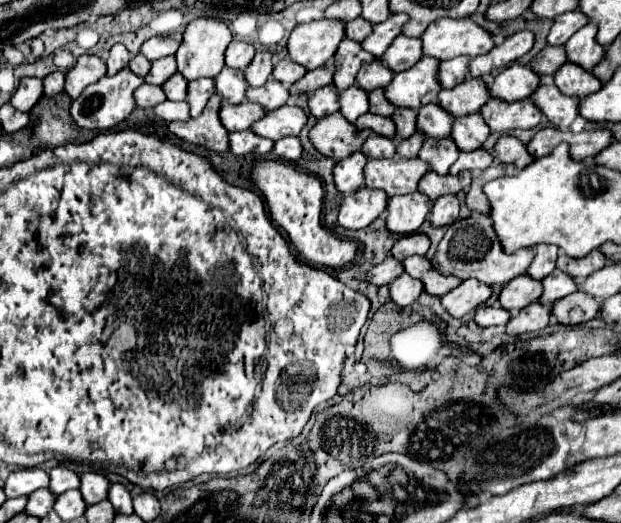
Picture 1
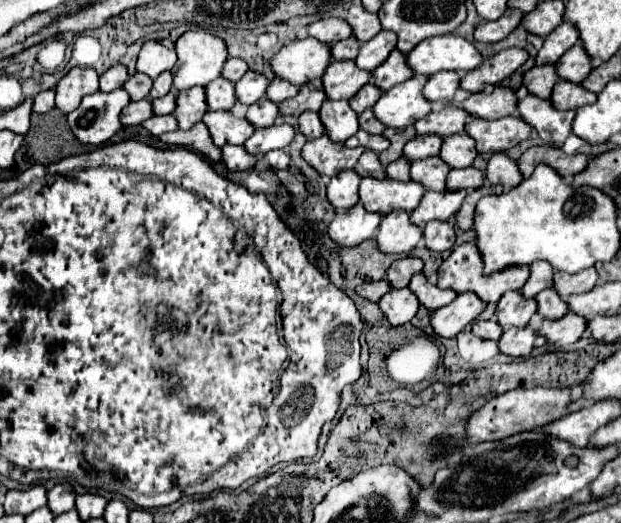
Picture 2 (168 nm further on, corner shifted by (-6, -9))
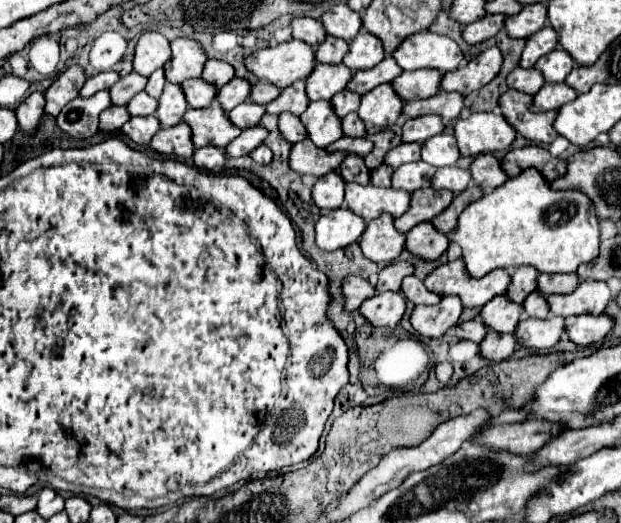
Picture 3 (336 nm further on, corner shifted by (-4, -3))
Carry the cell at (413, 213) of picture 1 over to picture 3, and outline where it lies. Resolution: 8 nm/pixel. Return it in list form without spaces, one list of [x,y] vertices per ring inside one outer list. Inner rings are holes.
[[[384,213],[366,225],[358,245],[366,259],[374,263],[392,263],[404,249],[404,233],[398,233],[394,229],[394,217]]]

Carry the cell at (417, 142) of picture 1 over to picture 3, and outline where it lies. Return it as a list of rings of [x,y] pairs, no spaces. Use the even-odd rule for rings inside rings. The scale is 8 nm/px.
[[[380,165],[370,173],[370,183],[376,187],[390,187],[390,177],[392,177],[392,169],[388,169],[386,165]]]

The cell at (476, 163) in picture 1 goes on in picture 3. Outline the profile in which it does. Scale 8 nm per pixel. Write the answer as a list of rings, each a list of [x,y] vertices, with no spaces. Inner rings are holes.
[[[450,165],[450,167],[442,167],[434,173],[430,187],[432,189],[448,189],[452,193],[462,193],[468,183],[470,183],[470,173],[468,169],[462,169],[458,165]]]

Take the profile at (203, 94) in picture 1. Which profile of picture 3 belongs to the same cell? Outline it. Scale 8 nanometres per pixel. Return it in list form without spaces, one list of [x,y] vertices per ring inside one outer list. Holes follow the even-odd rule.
[[[166,83],[156,109],[156,119],[160,121],[160,127],[166,129],[172,125],[178,125],[186,109],[188,109],[188,103],[184,101],[184,93],[180,93],[180,85]]]

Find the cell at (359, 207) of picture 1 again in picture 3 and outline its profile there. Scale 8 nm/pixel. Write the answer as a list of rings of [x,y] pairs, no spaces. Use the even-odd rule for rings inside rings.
[[[346,207],[328,211],[316,223],[316,245],[322,251],[336,251],[344,249],[350,243],[358,241],[364,233],[366,225],[362,217],[348,213]]]

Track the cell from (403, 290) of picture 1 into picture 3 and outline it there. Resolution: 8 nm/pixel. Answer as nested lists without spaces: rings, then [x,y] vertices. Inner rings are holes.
[[[400,291],[380,293],[364,301],[358,311],[374,327],[396,327],[406,311],[406,301]]]

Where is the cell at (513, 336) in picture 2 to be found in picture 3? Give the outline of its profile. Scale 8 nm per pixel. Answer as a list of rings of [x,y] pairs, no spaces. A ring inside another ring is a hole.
[[[488,331],[484,341],[480,343],[480,355],[490,361],[504,361],[514,353],[514,349],[516,349],[516,339],[510,333],[504,335]]]

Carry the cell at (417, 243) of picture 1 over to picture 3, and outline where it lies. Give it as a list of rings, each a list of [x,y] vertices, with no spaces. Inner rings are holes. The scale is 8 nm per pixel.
[[[394,261],[388,267],[384,267],[378,275],[378,283],[376,283],[376,293],[384,293],[384,291],[400,291],[400,283],[406,275],[412,275],[414,267],[410,263],[404,261]]]

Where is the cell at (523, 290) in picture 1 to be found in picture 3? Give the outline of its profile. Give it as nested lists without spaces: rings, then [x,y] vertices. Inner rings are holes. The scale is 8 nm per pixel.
[[[498,295],[482,307],[480,317],[488,329],[494,329],[498,333],[514,333],[522,313],[524,313],[522,305],[516,305],[508,301],[508,297]]]

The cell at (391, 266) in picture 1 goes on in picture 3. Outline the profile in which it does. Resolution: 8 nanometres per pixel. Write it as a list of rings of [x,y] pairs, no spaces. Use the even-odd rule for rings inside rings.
[[[348,275],[342,281],[342,295],[344,295],[344,309],[348,313],[354,313],[362,301],[370,299],[376,293],[376,289],[358,275]]]

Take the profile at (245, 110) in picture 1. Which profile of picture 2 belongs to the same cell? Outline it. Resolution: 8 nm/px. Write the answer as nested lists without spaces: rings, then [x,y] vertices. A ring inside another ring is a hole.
[[[208,111],[202,121],[208,125],[210,135],[218,147],[226,143],[242,145],[254,133],[254,127],[248,119],[234,117],[230,111]]]

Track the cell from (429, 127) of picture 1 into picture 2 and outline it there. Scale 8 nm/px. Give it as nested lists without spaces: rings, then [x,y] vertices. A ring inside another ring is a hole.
[[[416,135],[412,141],[406,143],[404,155],[406,155],[410,161],[438,155],[438,153],[440,153],[440,147],[442,147],[442,141],[444,141],[444,139],[442,139],[440,135]]]

